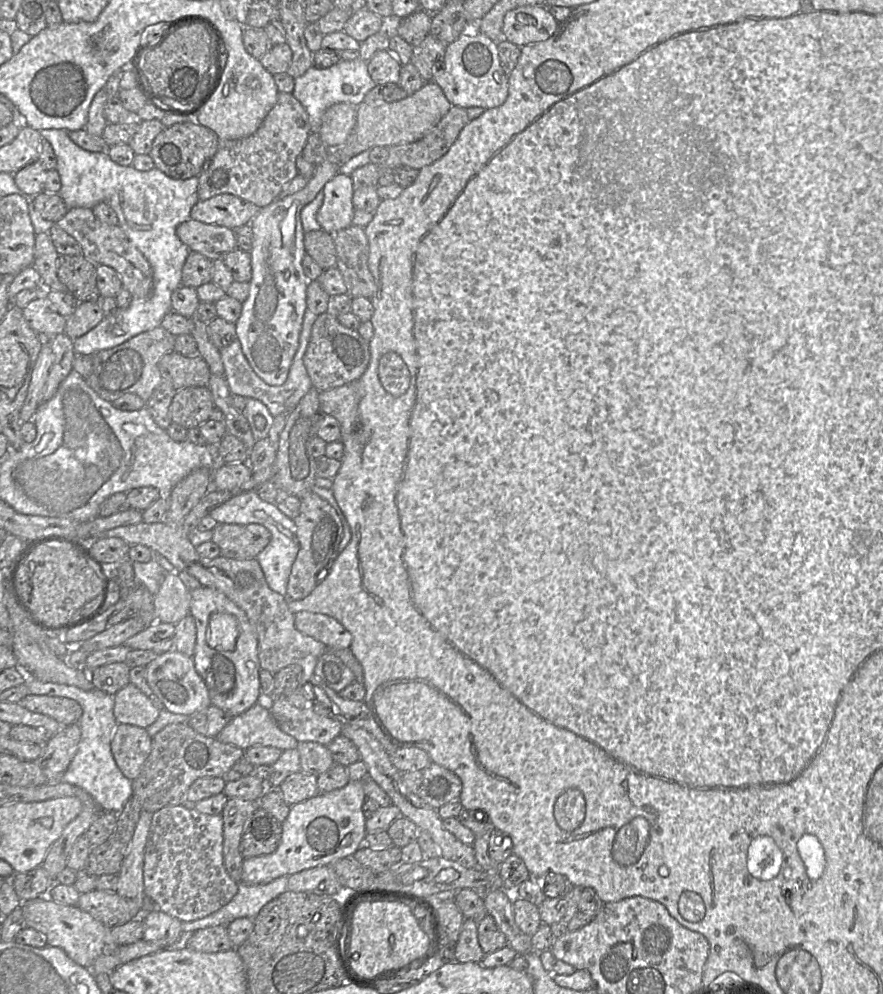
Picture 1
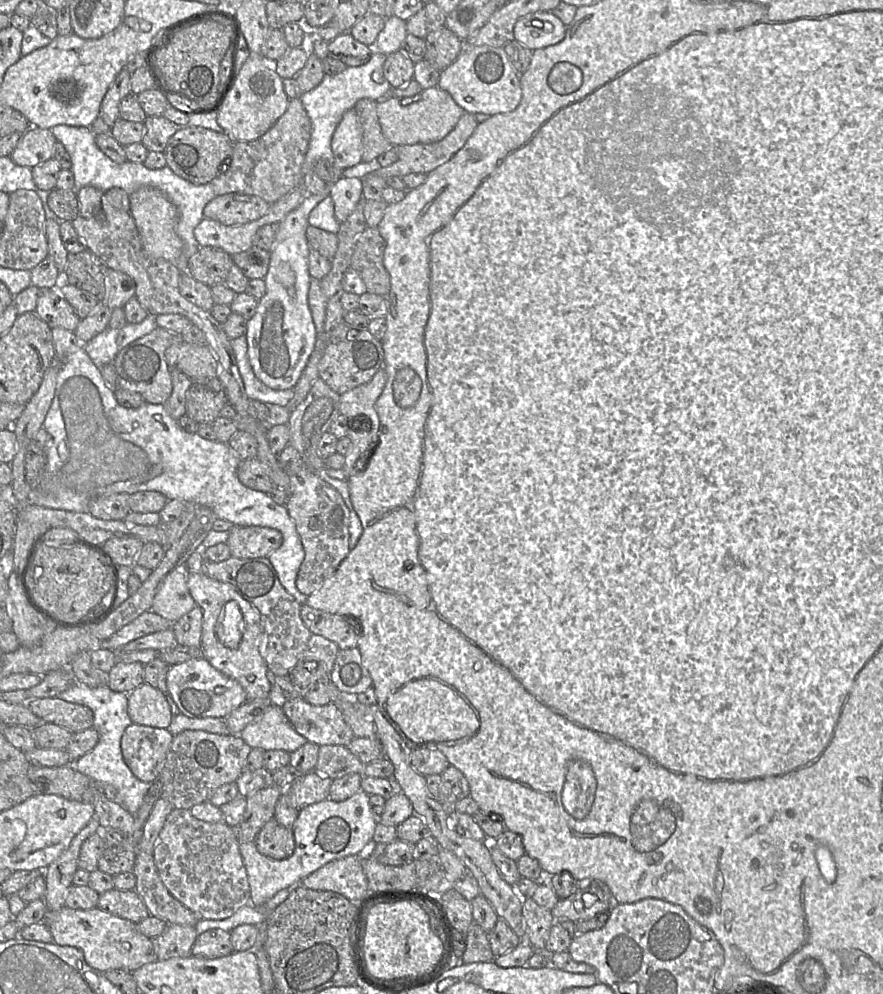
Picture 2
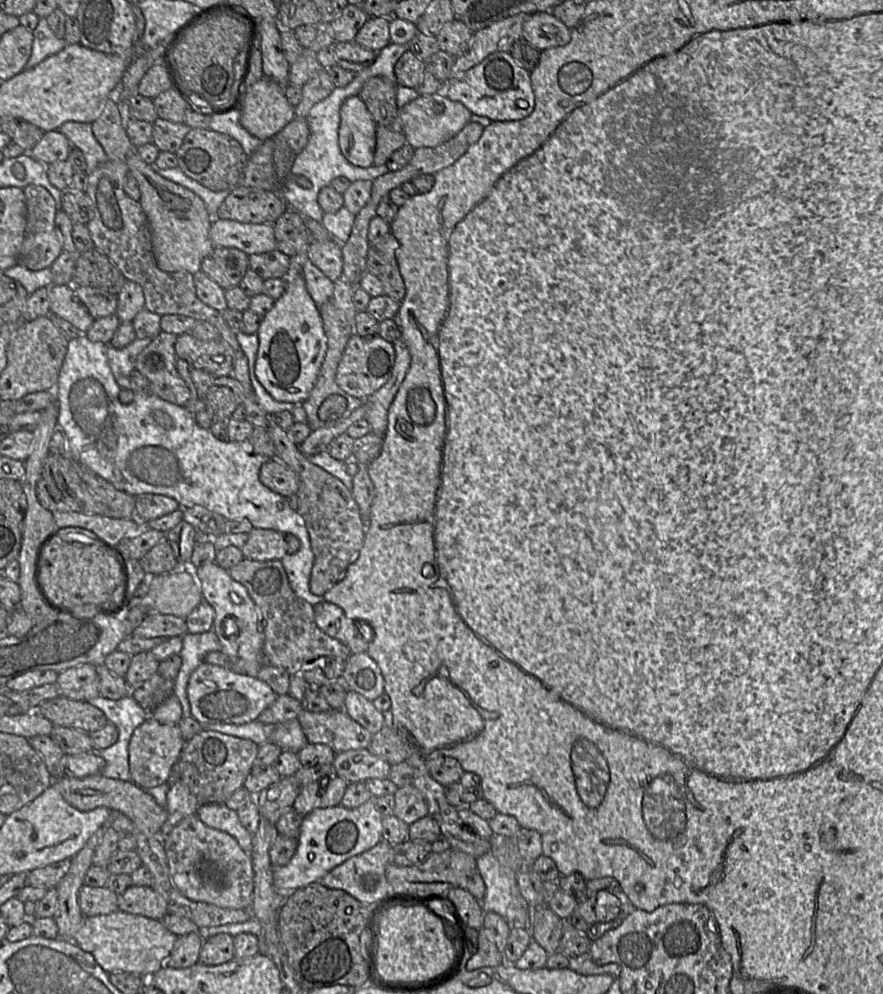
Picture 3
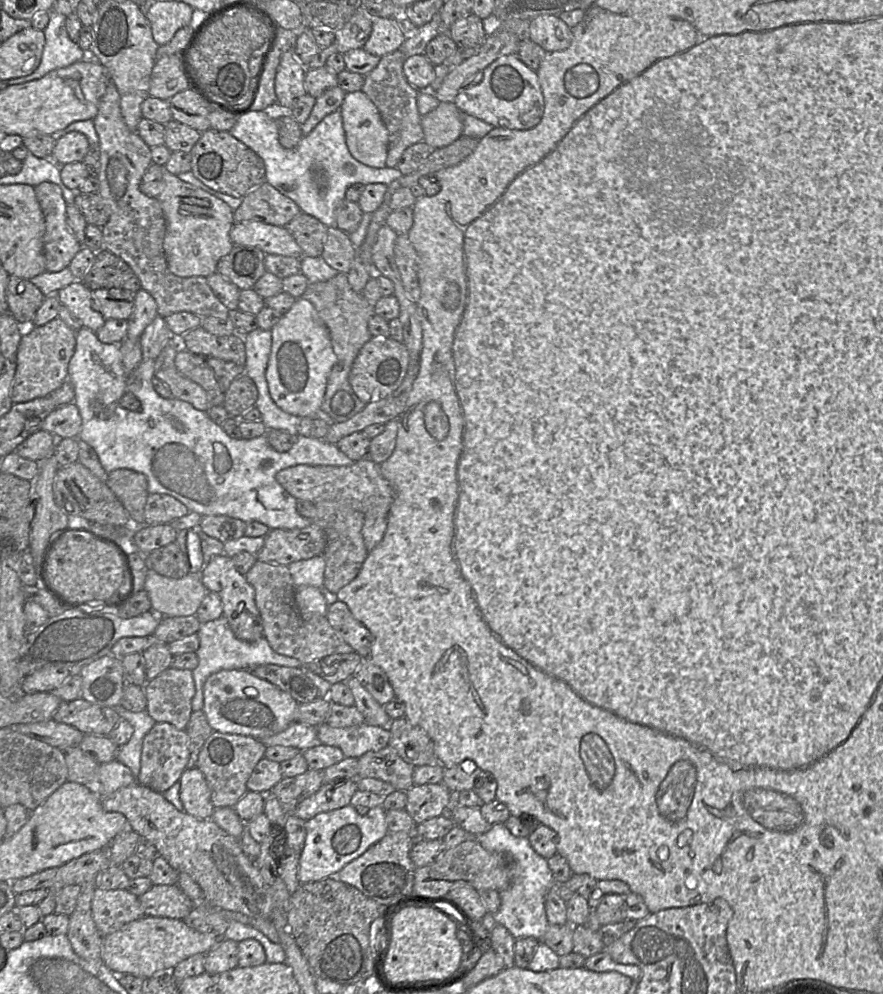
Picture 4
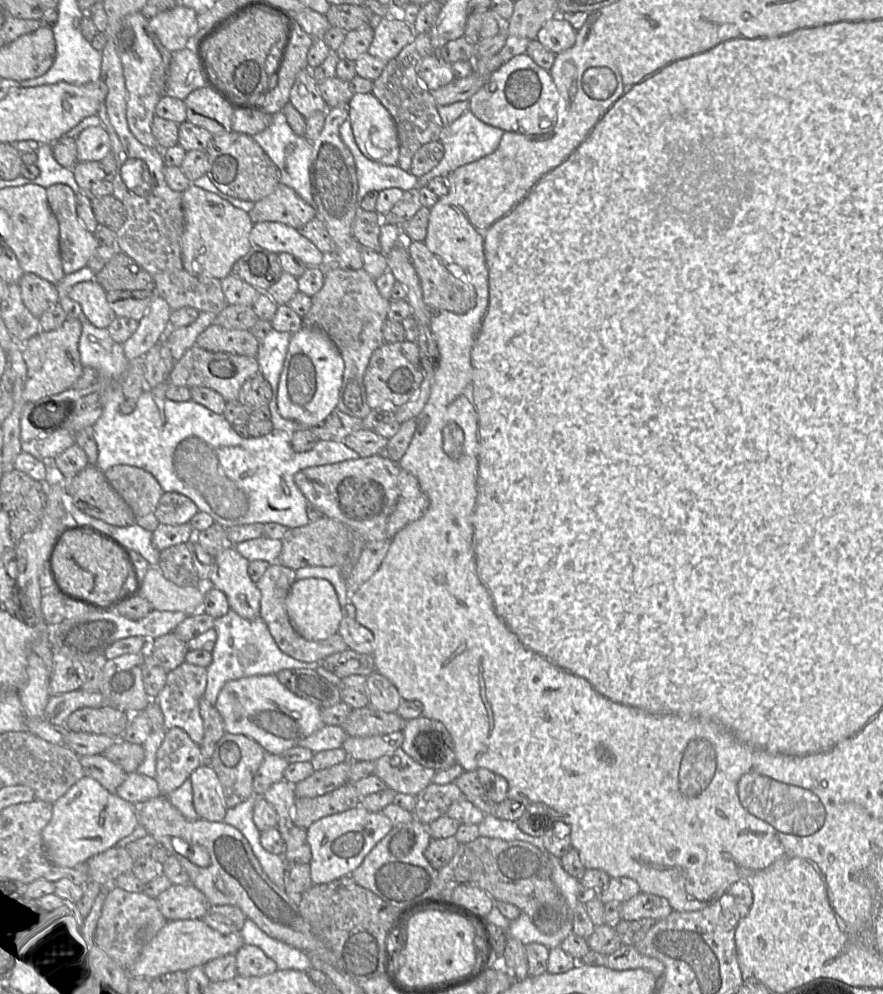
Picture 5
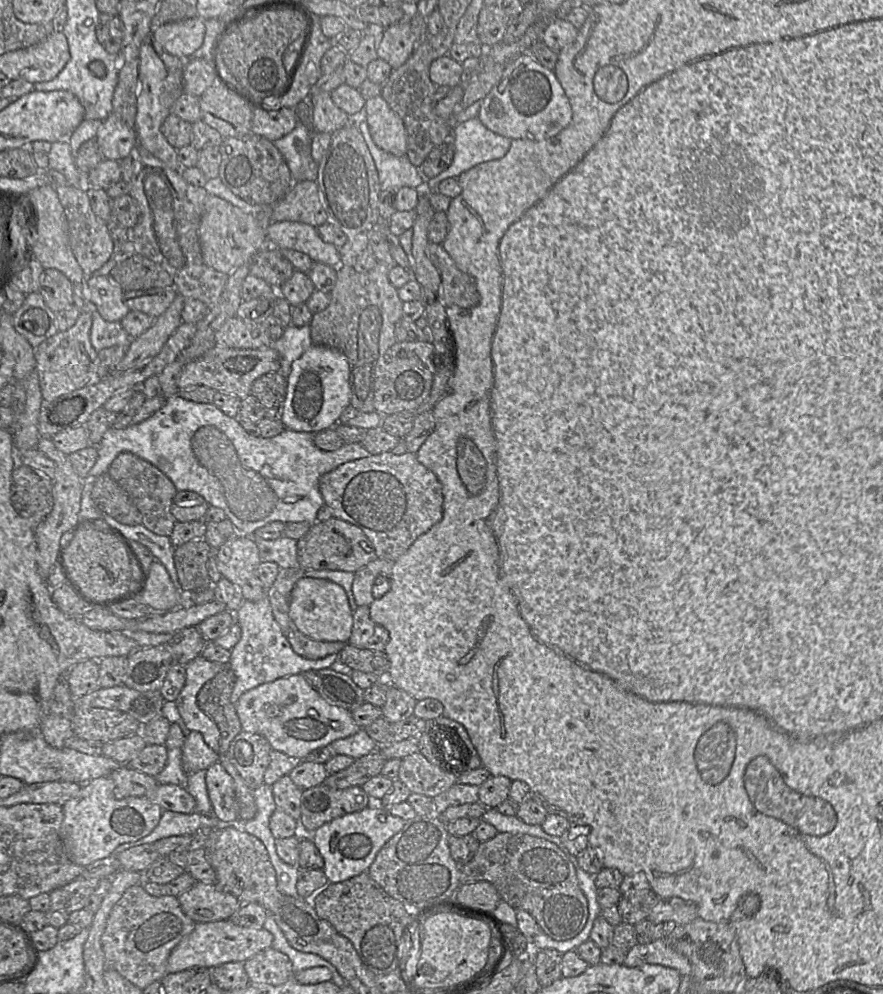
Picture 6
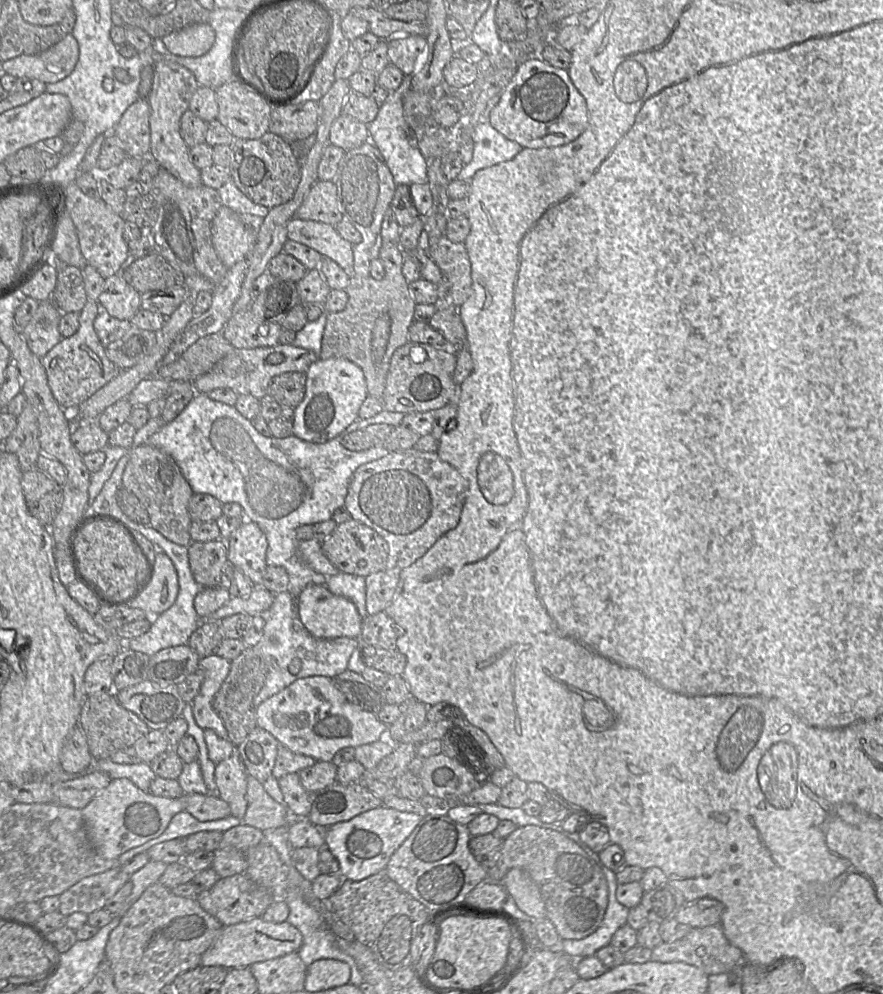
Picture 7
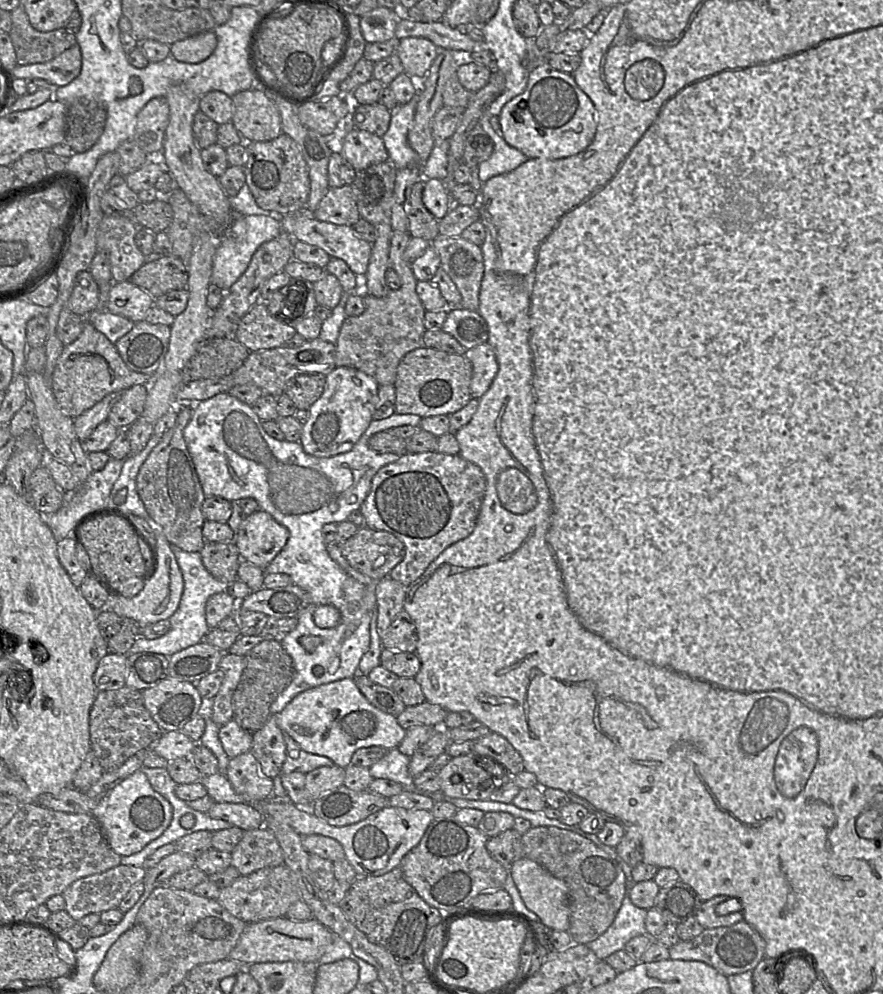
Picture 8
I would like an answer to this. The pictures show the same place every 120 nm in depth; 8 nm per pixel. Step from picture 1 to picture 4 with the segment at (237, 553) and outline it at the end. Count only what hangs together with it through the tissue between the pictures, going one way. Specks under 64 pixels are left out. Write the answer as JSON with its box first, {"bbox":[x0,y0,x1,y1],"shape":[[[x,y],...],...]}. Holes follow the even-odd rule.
{"bbox":[253,523,326,566],"shape":[[[310,523],[307,527],[300,529],[271,529],[264,536],[264,540],[264,546],[253,555],[257,557],[258,561],[284,566],[299,560],[322,555],[326,546],[324,531],[314,523]]]}

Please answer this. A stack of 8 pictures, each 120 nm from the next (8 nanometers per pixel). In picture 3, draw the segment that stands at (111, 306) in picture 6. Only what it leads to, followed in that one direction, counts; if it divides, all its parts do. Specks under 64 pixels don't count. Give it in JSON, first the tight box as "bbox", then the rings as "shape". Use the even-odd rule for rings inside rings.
{"bbox":[45,285,95,333],"shape":[[[51,285],[45,288],[50,301],[49,316],[68,321],[81,333],[85,333],[92,326],[95,319],[76,296],[73,285]]]}

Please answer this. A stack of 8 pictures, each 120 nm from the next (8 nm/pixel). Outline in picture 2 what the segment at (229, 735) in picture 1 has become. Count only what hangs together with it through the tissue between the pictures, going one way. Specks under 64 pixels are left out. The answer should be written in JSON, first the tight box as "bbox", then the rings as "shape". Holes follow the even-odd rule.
{"bbox":[239,704,307,751],"shape":[[[271,704],[239,734],[253,748],[296,751],[307,740],[296,732],[280,705]]]}

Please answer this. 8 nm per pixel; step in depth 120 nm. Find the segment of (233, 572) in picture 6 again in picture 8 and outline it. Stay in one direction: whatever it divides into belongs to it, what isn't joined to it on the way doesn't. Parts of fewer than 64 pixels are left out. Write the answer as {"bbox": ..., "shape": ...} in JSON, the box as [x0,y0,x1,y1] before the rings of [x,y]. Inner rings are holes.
{"bbox":[233,510,288,570],"shape":[[[259,510],[246,516],[233,542],[242,561],[248,561],[264,570],[283,549],[288,538],[286,527],[269,513]]]}

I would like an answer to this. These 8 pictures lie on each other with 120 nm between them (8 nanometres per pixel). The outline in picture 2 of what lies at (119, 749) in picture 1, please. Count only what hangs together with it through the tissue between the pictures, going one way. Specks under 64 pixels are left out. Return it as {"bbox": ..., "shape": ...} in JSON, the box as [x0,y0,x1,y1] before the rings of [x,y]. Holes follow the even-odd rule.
{"bbox":[120,723,173,782],"shape":[[[133,723],[128,726],[120,746],[132,774],[142,782],[154,782],[165,765],[173,738],[167,729]]]}

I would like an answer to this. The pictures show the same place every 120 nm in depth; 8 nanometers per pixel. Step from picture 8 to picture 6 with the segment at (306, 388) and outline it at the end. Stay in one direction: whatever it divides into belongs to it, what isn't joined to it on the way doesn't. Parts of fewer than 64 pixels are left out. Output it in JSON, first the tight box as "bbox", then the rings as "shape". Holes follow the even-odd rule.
{"bbox":[250,372,287,408],"shape":[[[269,372],[257,378],[252,386],[250,395],[266,408],[278,407],[285,401],[287,379],[278,372]]]}

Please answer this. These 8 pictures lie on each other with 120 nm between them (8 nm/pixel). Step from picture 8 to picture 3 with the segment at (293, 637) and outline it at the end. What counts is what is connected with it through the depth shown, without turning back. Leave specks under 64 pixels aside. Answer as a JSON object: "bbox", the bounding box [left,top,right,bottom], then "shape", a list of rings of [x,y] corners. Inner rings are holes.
{"bbox":[173,629,221,715],"shape":[[[211,629],[200,634],[186,633],[182,638],[182,649],[178,654],[182,665],[174,680],[173,694],[182,707],[182,715],[191,715],[190,704],[187,697],[187,684],[192,672],[204,662],[207,653],[221,651],[221,644],[215,632]]]}

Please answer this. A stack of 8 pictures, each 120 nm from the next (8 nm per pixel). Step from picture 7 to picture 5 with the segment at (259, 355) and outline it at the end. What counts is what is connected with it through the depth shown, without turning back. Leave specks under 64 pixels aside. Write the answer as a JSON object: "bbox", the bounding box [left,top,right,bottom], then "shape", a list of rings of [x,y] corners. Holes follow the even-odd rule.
{"bbox":[168,346,259,400],"shape":[[[198,346],[188,349],[180,360],[175,362],[168,384],[177,387],[206,387],[218,392],[224,400],[237,400],[240,388],[250,377],[259,372],[256,357],[248,357],[224,352],[211,352]]]}

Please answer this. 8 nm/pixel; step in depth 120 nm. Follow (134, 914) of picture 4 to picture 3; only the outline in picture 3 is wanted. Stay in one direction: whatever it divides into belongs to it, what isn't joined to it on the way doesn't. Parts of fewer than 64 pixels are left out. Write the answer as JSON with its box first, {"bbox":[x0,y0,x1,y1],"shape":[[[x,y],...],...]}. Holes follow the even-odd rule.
{"bbox":[78,885,119,917],"shape":[[[83,885],[79,889],[78,900],[85,917],[106,915],[119,910],[118,895],[106,887]]]}

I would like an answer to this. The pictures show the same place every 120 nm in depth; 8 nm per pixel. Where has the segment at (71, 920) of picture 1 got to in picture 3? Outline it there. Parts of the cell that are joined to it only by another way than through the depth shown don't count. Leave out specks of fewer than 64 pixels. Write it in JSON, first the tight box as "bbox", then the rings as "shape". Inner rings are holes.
{"bbox":[73,911,177,978],"shape":[[[123,911],[85,917],[73,942],[93,955],[107,972],[125,972],[149,978],[165,965],[177,935],[170,932],[160,920]]]}

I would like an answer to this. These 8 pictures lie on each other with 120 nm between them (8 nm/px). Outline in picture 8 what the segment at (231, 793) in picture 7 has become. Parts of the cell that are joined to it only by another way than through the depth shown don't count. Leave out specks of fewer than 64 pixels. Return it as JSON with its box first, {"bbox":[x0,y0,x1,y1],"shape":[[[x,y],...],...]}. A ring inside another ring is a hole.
{"bbox":[225,751,273,804],"shape":[[[249,751],[230,758],[225,776],[234,791],[246,799],[245,804],[273,796],[273,780],[261,773],[259,762]]]}

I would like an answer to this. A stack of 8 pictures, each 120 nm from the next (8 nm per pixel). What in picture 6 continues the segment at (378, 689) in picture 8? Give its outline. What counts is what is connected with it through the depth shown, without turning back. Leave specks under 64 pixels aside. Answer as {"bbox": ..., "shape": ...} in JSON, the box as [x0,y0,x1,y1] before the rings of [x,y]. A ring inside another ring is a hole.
{"bbox":[301,668,365,712],"shape":[[[330,668],[301,673],[309,685],[329,704],[352,712],[365,703],[364,690],[350,676]]]}

